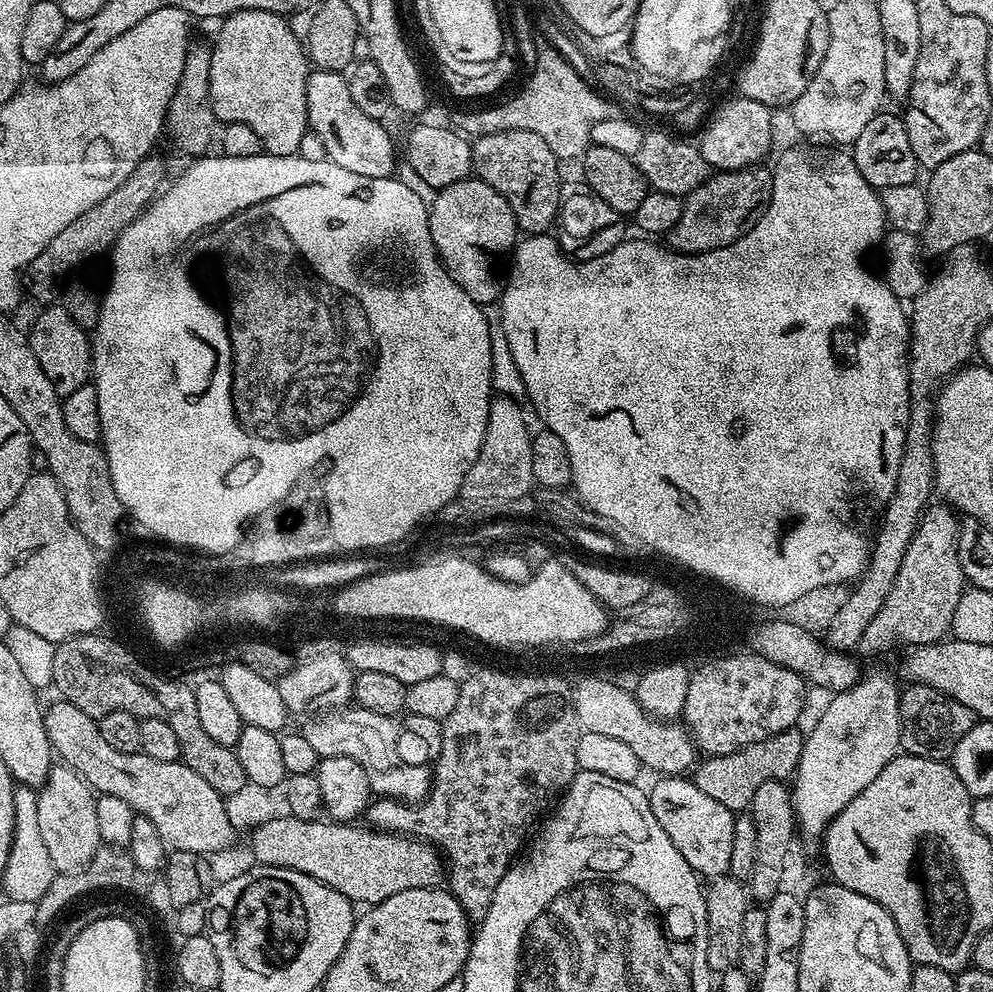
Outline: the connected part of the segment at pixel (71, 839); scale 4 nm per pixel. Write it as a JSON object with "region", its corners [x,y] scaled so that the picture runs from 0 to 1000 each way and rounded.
{"region":[[[67,772],[53,773],[37,802],[40,803],[35,803],[34,809],[38,817],[38,837],[42,841],[42,850],[50,861],[50,869],[54,869],[57,880],[80,880],[103,853],[97,802],[88,788]]]}

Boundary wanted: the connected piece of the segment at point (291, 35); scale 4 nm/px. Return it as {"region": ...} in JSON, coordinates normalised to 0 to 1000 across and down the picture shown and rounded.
{"region":[[[244,10],[225,17],[218,45],[211,51],[211,103],[226,125],[244,123],[264,139],[271,157],[296,157],[310,127],[308,91],[312,61],[298,32],[280,12]]]}

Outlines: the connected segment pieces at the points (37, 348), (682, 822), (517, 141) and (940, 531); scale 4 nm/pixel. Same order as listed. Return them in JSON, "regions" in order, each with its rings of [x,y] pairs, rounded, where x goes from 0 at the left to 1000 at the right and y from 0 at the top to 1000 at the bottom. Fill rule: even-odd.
{"regions":[[[[63,308],[45,310],[48,310],[45,315],[37,317],[32,335],[27,336],[28,348],[34,353],[34,361],[38,361],[38,369],[42,369],[46,381],[50,381],[54,393],[63,401],[90,386],[93,377],[93,348],[90,336],[81,331],[75,321],[70,321]]],[[[683,781],[662,786],[665,787],[653,798],[653,807],[655,817],[659,817],[659,825],[663,825],[663,833],[671,837],[675,849],[683,853],[687,865],[691,865],[691,869],[695,869],[697,876],[706,884],[730,882],[735,873],[735,857],[739,853],[739,820],[709,800],[697,784]]],[[[514,131],[480,137],[474,142],[475,172],[506,196],[517,212],[520,225],[529,235],[548,236],[561,225],[565,200],[565,166],[560,156],[534,131]]],[[[938,509],[923,527],[900,591],[861,651],[865,662],[880,661],[884,656],[904,649],[919,653],[946,648],[958,636],[961,616],[972,596],[973,586],[965,566],[966,525],[958,511],[948,509]]]]}

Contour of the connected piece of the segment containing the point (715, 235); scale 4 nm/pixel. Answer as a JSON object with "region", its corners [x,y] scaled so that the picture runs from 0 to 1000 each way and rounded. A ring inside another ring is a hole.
{"region":[[[769,168],[744,169],[738,173],[722,172],[714,176],[713,182],[699,191],[689,202],[687,220],[683,220],[683,228],[679,228],[679,232],[672,236],[671,242],[677,253],[702,258],[705,254],[735,248],[759,232],[763,220],[771,216],[779,196],[777,169]]]}

